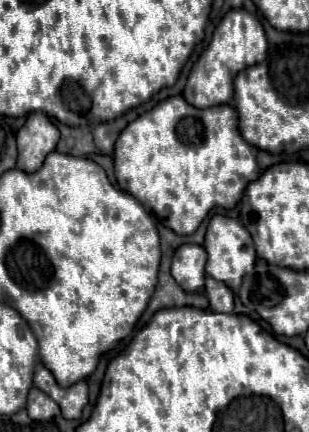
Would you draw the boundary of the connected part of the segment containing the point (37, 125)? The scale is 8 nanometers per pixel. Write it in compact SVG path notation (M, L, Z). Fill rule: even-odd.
M30 113L24 127L16 133L18 139L18 169L32 173L42 167L46 155L56 149L58 129L52 125L46 113Z

